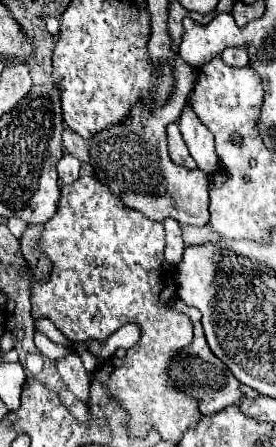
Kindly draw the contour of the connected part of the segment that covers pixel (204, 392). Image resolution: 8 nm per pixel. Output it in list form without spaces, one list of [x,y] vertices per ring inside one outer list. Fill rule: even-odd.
[[[178,298],[171,300],[171,305],[177,311],[183,312],[191,318],[194,329],[191,346],[181,350],[181,354],[177,356],[177,362],[173,364],[173,380],[177,382],[177,386],[181,386],[181,390],[185,390],[185,394],[193,394],[199,400],[199,410],[203,416],[211,416],[231,404],[237,404],[243,396],[241,388],[239,388],[241,384],[237,382],[237,378],[233,378],[229,368],[221,360],[217,360],[217,356],[209,350],[209,344],[207,344],[207,340],[203,336],[203,328],[201,328],[201,312],[197,308],[187,306]]]

